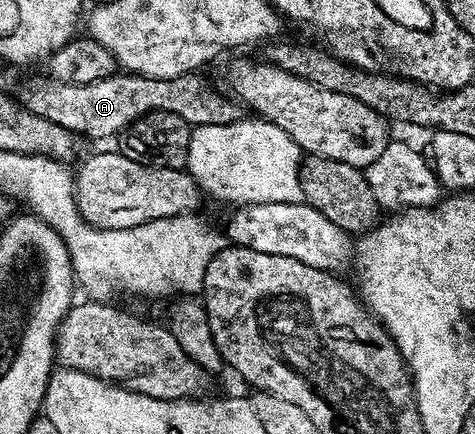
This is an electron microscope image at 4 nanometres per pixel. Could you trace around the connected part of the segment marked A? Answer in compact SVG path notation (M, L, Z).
M115 74L101 81L90 82L89 85L72 85L51 78L28 80L21 86L18 99L26 110L38 114L38 118L46 118L46 122L54 122L77 137L89 136L92 140L119 137L124 129L151 112L178 114L178 118L193 126L232 124L241 119L241 105L231 95L228 97L215 92L198 77L189 74L159 80L135 74Z

